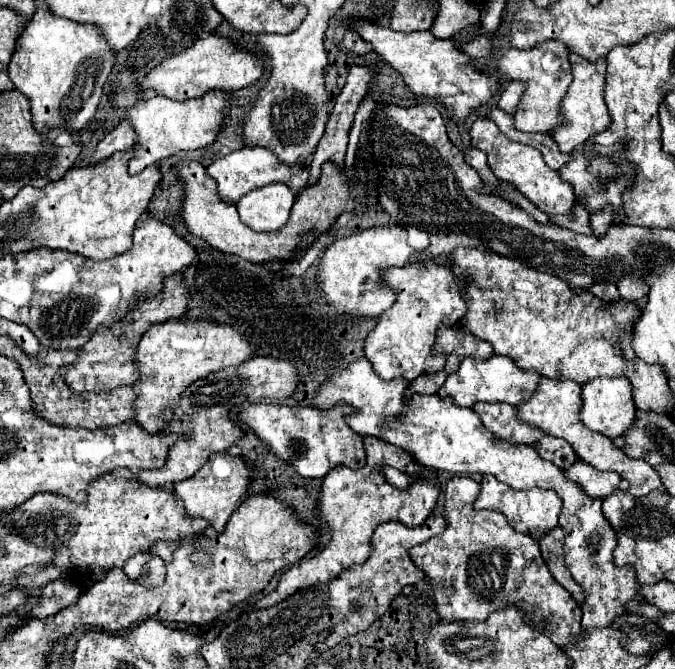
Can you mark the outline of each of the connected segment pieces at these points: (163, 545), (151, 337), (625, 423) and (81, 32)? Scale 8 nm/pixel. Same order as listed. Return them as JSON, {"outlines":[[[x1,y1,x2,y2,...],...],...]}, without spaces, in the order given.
{"outlines":[[[178,539,178,543,156,541,154,547,152,547,152,555,158,555,158,557,162,557,166,563,170,563,170,561,172,561,172,553,174,553,174,549,176,549,182,541,184,541,184,539]],[[172,319,152,325,142,335,134,353,134,363,140,373,138,381,132,385,138,391,134,401,134,421,148,433,158,433,164,427,162,413,166,413,166,419,170,419,170,411,186,383,192,383,230,365,240,365,250,355,252,345,228,325,216,325,202,319]],[[616,377,616,379,592,379,582,385,582,409,580,419,584,425,588,425,592,431,598,431,606,437,620,437,628,427,634,423,636,407,632,403,632,387,628,385,628,379]],[[38,1,36,15,20,37,20,55,12,55,8,75,14,89,28,97,32,123,36,131,46,137,52,127,70,133,78,133,86,127,96,113,112,65,114,51,108,51,108,45,96,35,94,27,56,19,54,15,48,15,48,7,40,7]]]}

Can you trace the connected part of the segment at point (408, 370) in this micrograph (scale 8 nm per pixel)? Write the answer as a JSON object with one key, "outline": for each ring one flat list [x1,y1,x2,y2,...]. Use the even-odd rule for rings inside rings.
{"outline":[[418,253,412,255,404,267,392,267,384,275,386,287,396,293,394,305,378,317,376,327,364,339,364,355,372,363,372,369,382,379,402,377,406,381,418,375,432,375,444,369,446,357,434,353,436,331,440,323,452,327,466,311,466,303,460,297,462,279,450,273,450,267,434,265,432,261,420,263]]}

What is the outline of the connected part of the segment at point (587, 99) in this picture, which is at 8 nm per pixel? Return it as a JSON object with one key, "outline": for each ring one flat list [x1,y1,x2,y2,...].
{"outline":[[604,57,594,63,582,59,580,63,572,65,572,83,560,103,562,123,550,131,552,139,556,141,556,145,560,147,562,153,570,153,574,147,582,145,592,135,608,129,610,113,608,113,608,107,604,101,604,87,606,87,606,59]]}

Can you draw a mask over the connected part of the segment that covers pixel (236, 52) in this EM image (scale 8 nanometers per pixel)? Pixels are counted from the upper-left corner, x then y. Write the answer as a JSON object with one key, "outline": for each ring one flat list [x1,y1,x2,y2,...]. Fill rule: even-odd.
{"outline":[[208,35,186,47,180,53,166,57,162,63,154,65,152,71,144,75,144,79,136,85,138,91,154,91,168,99,184,101,192,97,200,97,208,91,234,91,246,85,252,85,262,75,262,61,252,53,234,47,228,39,218,35]]}

